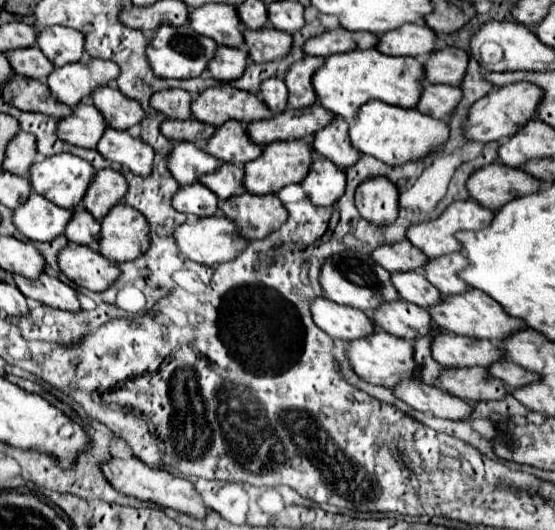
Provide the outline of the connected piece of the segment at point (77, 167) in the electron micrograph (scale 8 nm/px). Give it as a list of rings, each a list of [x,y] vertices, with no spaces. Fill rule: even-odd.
[[[53,154],[41,162],[31,164],[29,182],[33,192],[45,196],[61,208],[75,208],[95,170],[87,160],[73,154]]]

